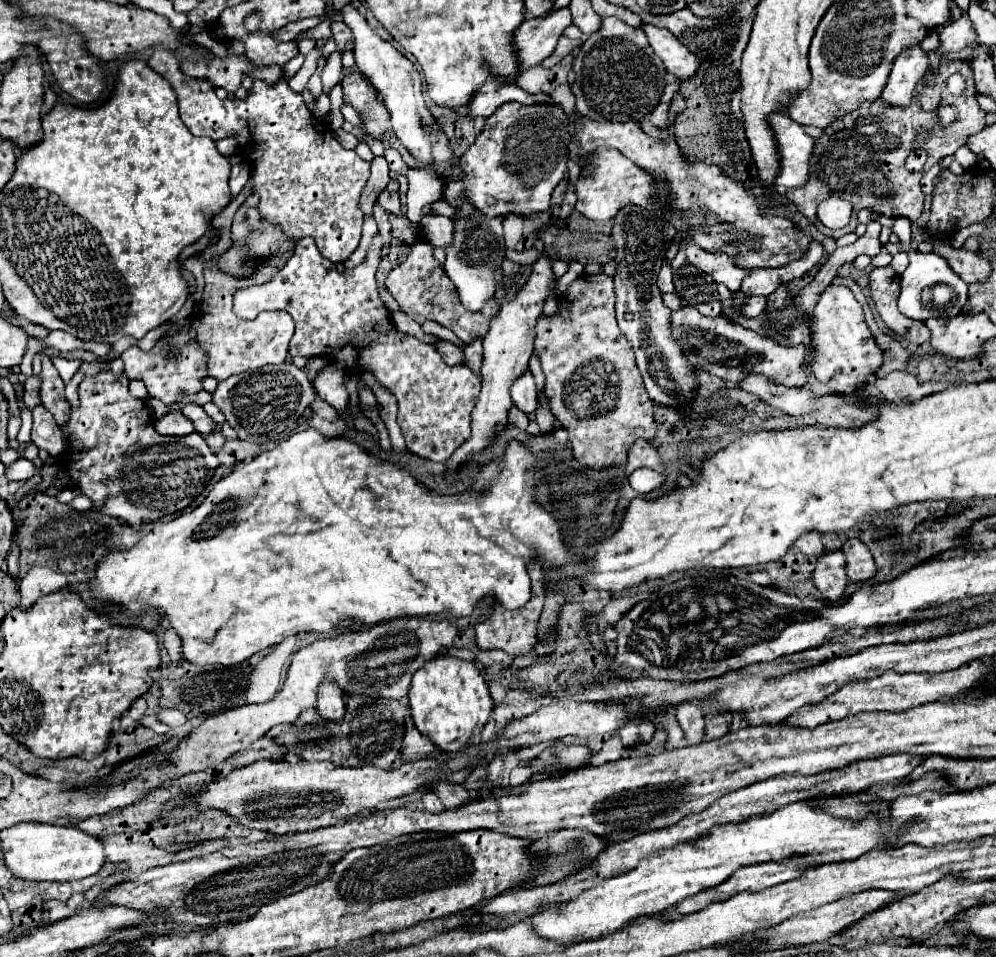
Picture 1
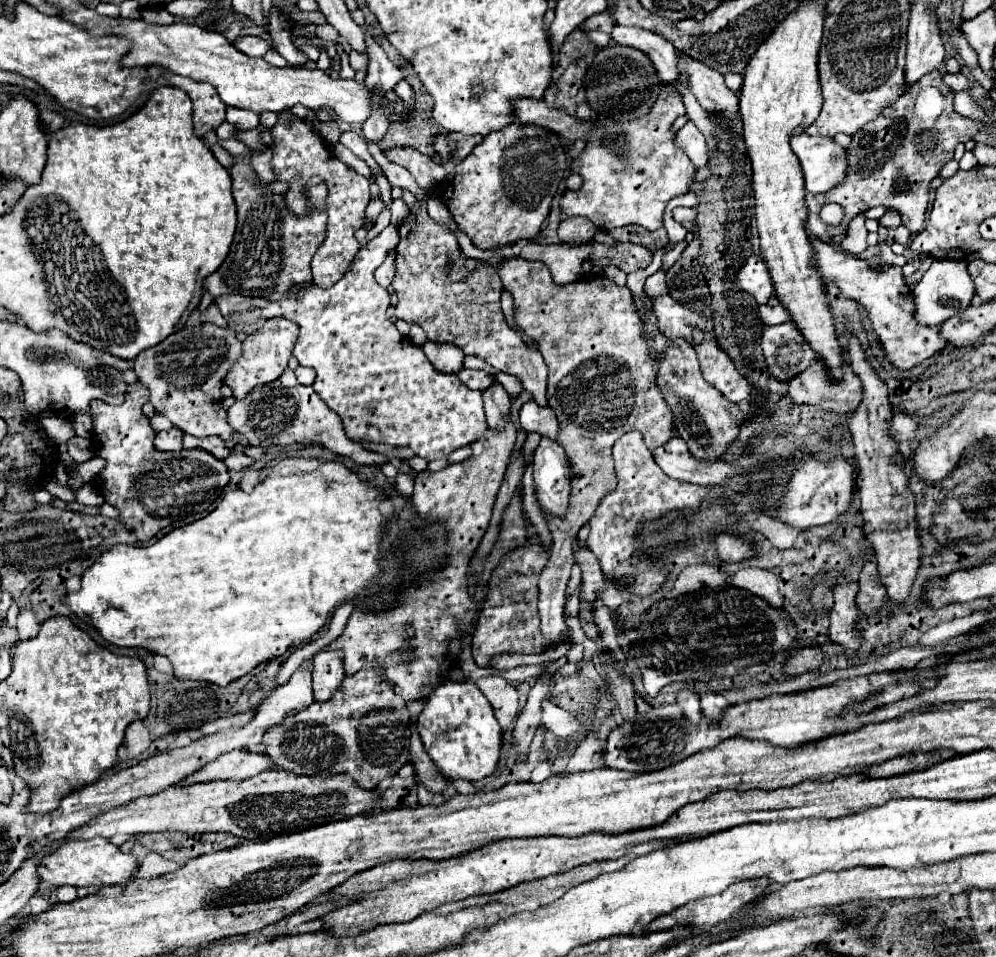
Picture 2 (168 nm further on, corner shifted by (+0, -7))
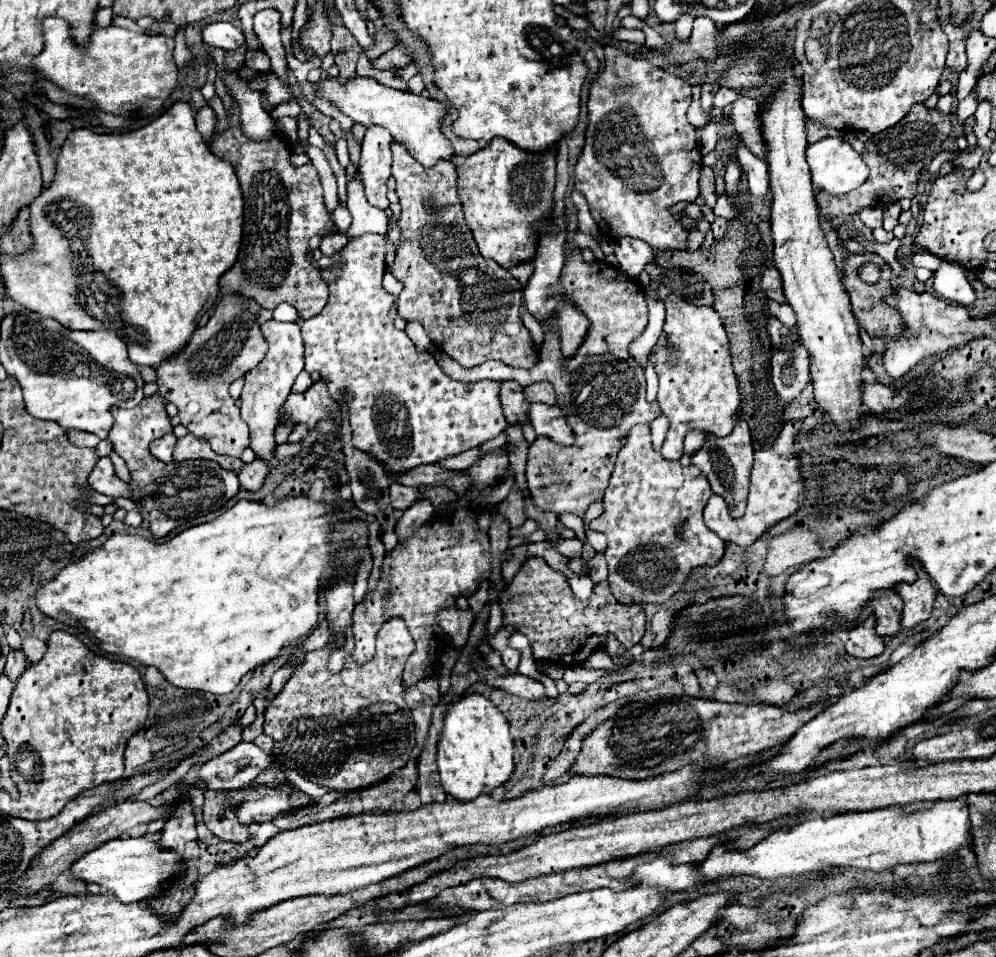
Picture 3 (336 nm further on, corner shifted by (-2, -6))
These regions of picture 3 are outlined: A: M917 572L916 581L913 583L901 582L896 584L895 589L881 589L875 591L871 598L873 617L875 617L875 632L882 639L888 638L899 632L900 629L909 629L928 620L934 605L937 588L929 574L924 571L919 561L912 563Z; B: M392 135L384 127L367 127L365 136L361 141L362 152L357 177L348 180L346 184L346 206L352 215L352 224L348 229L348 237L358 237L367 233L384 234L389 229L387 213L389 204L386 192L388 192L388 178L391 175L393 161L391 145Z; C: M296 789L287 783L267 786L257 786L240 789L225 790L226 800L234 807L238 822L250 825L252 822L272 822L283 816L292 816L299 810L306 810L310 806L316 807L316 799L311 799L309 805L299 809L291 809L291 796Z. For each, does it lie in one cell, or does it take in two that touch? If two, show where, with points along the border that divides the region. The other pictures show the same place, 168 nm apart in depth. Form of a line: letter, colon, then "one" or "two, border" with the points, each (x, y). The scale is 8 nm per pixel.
A: two, border (895, 589), (895, 593), (902, 602), (900, 609), (901, 628)
B: two, border (358, 176), (365, 198), (372, 205), (387, 210)
C: one

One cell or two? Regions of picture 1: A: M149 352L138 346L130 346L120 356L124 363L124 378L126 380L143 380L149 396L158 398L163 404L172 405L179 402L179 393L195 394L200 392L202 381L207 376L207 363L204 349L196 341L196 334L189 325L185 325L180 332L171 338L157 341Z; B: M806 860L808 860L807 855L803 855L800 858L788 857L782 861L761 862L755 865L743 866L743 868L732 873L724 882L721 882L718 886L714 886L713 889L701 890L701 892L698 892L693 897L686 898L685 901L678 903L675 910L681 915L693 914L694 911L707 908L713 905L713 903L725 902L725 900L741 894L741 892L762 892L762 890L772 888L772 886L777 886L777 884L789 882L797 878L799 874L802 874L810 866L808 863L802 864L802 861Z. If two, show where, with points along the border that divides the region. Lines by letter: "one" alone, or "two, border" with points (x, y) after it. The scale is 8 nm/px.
A: one
B: one

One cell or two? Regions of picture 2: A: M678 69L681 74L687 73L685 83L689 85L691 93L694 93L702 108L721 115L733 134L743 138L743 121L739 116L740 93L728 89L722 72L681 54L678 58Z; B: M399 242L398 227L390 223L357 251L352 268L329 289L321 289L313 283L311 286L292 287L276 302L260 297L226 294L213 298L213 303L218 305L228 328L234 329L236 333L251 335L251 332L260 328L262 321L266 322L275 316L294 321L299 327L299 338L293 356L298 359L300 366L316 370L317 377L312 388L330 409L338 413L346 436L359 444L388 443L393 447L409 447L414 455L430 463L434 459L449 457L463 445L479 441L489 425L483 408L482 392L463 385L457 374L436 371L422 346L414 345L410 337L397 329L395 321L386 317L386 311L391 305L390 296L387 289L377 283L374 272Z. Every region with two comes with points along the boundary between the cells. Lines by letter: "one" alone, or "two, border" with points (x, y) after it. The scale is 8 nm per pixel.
A: one
B: one

